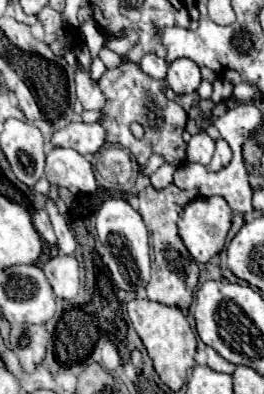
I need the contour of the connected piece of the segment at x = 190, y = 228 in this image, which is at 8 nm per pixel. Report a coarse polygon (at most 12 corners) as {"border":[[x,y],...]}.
{"border":[[197,197],[177,225],[197,263],[223,251],[233,211]]}

